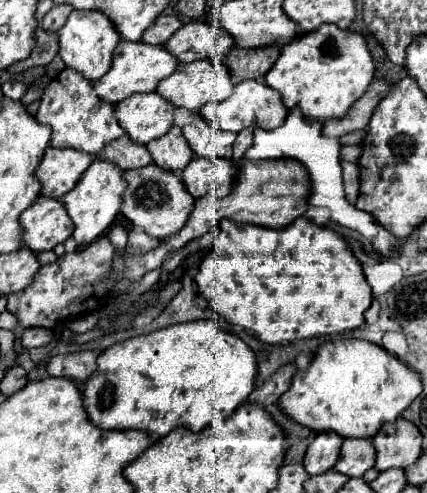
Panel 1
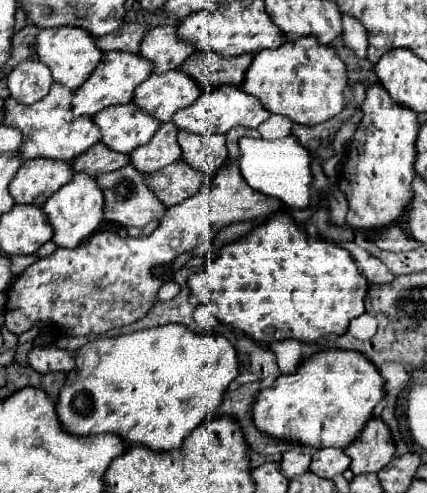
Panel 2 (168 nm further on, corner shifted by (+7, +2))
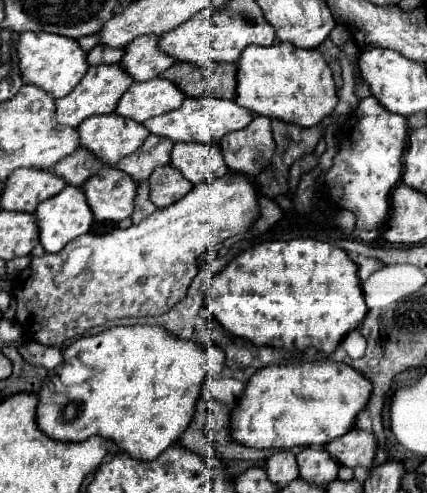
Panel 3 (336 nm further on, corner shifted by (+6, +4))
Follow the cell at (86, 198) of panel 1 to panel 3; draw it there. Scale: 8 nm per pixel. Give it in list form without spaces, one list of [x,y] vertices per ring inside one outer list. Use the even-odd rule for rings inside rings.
[[[66,186],[60,194],[38,204],[34,214],[38,220],[38,228],[40,228],[40,244],[46,252],[52,252],[52,254],[60,252],[70,240],[86,234],[94,222],[94,214],[90,210],[90,204],[88,204],[82,188],[76,188],[76,186]]]

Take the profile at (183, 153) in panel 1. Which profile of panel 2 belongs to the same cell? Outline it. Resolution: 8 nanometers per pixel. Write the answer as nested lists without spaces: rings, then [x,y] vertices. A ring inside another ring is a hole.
[[[171,122],[159,126],[155,136],[129,154],[131,166],[135,166],[143,174],[157,172],[167,164],[173,164],[181,158],[181,148],[177,144],[177,128]]]

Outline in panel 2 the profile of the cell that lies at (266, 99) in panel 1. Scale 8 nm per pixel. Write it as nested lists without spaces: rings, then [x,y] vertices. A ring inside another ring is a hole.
[[[221,86],[211,92],[203,92],[191,106],[181,108],[173,114],[171,122],[177,126],[177,130],[193,132],[193,134],[225,134],[233,126],[245,126],[245,128],[257,128],[261,122],[265,122],[271,114],[261,108],[259,100],[253,100],[253,96],[245,96],[245,92],[239,90],[239,86]]]

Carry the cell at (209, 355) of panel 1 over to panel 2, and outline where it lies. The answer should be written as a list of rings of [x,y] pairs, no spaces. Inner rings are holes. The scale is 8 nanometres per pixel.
[[[167,324],[161,328],[145,328],[145,330],[135,330],[129,334],[121,334],[121,336],[113,336],[113,338],[101,338],[101,340],[91,340],[87,342],[83,348],[79,348],[75,352],[75,364],[77,364],[77,378],[71,384],[65,384],[61,388],[61,402],[57,398],[57,416],[59,422],[63,426],[65,432],[75,434],[75,436],[89,436],[89,434],[99,434],[99,432],[111,432],[121,436],[127,444],[141,444],[147,446],[155,452],[167,452],[173,448],[181,446],[181,440],[185,440],[185,436],[199,426],[211,412],[217,410],[217,406],[223,400],[223,394],[227,390],[227,386],[235,380],[235,376],[239,374],[239,364],[237,364],[237,354],[235,348],[231,346],[231,342],[223,336],[215,336],[215,334],[197,334],[187,330],[183,324]]]

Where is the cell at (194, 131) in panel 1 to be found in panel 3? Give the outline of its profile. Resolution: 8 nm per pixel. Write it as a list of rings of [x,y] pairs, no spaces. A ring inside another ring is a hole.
[[[178,142],[172,148],[170,164],[178,168],[192,184],[214,180],[228,172],[222,148],[218,144]]]

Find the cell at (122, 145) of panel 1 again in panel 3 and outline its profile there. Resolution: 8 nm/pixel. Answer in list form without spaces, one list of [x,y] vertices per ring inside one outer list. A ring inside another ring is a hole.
[[[78,148],[74,154],[62,158],[52,168],[52,172],[62,176],[72,186],[82,186],[88,178],[92,178],[102,168],[104,168],[104,162],[94,158],[94,154],[90,154],[90,150]]]

